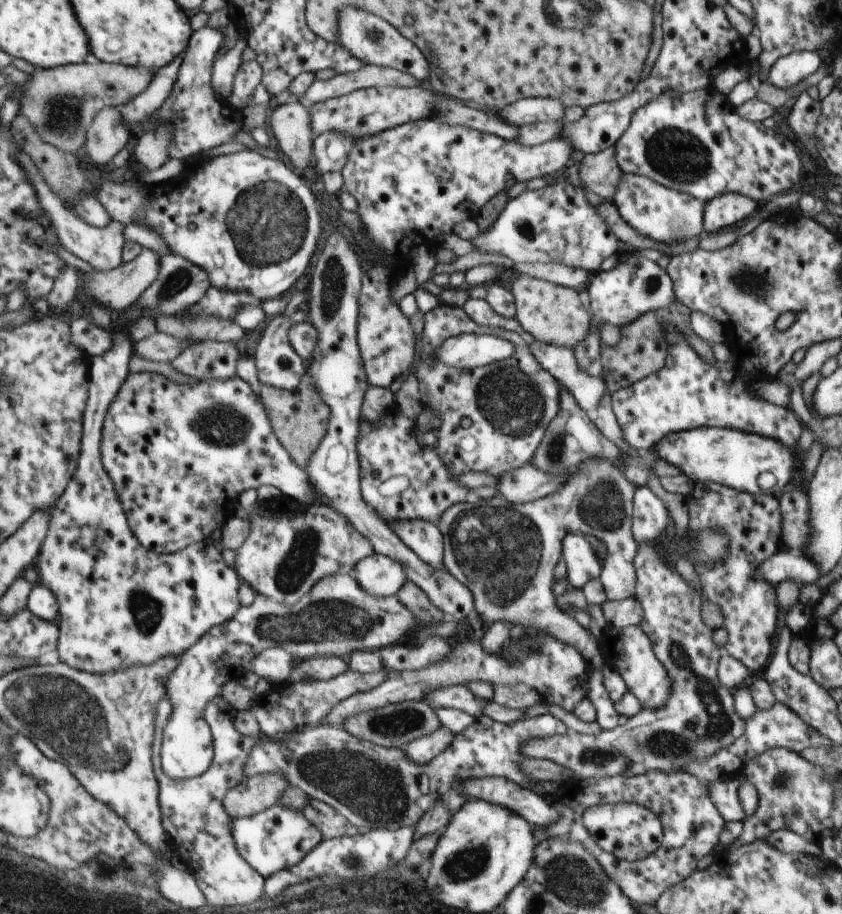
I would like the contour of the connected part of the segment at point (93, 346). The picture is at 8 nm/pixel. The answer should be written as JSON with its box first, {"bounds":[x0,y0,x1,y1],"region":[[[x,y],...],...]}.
{"bounds":[70,317,114,358],"region":[[[70,317],[70,338],[78,350],[84,350],[91,358],[106,354],[114,346],[111,333],[86,318]]]}

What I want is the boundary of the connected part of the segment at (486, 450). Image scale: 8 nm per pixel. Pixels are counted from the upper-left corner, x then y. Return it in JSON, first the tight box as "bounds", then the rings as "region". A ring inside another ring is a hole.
{"bounds":[416,304,560,476],"region":[[[440,304],[430,310],[424,320],[424,330],[420,336],[420,364],[416,370],[416,378],[420,384],[421,403],[424,407],[440,413],[443,421],[437,430],[438,440],[432,446],[444,466],[452,472],[452,476],[467,472],[485,472],[488,475],[502,475],[531,463],[544,434],[560,411],[560,388],[558,380],[540,366],[530,346],[517,334],[505,329],[491,328],[475,324],[464,312],[463,308]],[[458,334],[486,334],[506,338],[512,342],[515,352],[511,358],[502,362],[491,363],[472,369],[458,369],[446,366],[434,358],[440,344]]]}

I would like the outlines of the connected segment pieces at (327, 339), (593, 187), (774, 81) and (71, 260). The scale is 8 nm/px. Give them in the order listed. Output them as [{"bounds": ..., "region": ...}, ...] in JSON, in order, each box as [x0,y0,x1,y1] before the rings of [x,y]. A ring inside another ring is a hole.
[{"bounds":[304,230,475,623],"region":[[[334,230],[312,273],[312,281],[308,293],[310,322],[318,328],[318,344],[307,364],[307,371],[313,378],[313,385],[321,400],[330,410],[330,419],[326,433],[319,441],[318,447],[310,454],[304,472],[312,484],[312,490],[318,496],[316,505],[326,506],[342,514],[354,530],[358,530],[370,544],[374,552],[390,556],[400,562],[406,570],[406,576],[414,582],[426,597],[456,623],[464,623],[475,614],[472,592],[461,584],[446,570],[438,570],[428,566],[396,534],[387,524],[365,504],[360,488],[360,460],[358,460],[358,436],[360,436],[360,416],[364,396],[369,388],[364,366],[362,366],[360,348],[357,342],[359,322],[359,300],[362,288],[362,262],[359,260],[356,246],[346,236]]]},{"bounds":[579,148,623,202],"region":[[[608,148],[598,154],[586,154],[579,166],[582,187],[612,202],[622,180],[623,172],[616,162],[616,148]]]},{"bounds":[767,51,822,88],"region":[[[817,51],[792,52],[772,64],[767,81],[776,88],[794,88],[804,78],[818,71],[822,64]]]},{"bounds":[56,242,160,314],"region":[[[60,242],[56,246],[56,254],[58,254],[58,258],[65,260],[68,266],[74,266],[84,274],[84,290],[90,298],[96,300],[97,305],[106,306],[106,309],[116,310],[120,314],[138,301],[138,298],[156,281],[160,272],[160,256],[149,250],[140,252],[134,260],[124,263],[120,268],[114,268],[114,270],[108,270],[108,272],[98,272],[98,274],[88,262],[82,261],[68,252],[64,248],[64,244]]]}]

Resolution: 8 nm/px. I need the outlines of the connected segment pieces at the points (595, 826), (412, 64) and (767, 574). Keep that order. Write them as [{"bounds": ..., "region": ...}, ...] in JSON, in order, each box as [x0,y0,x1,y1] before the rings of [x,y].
[{"bounds":[583,803,663,861],"region":[[[605,803],[596,805],[583,814],[583,824],[596,840],[599,848],[604,848],[616,859],[636,861],[644,859],[659,849],[663,840],[662,824],[652,811],[636,803]]]},{"bounds":[338,6,429,82],"region":[[[346,6],[338,14],[338,20],[340,20],[338,43],[358,60],[362,60],[364,65],[394,68],[420,82],[429,76],[426,59],[422,52],[408,38],[402,36],[394,26],[390,26],[379,16],[370,14],[368,10],[356,10],[354,6]]]},{"bounds":[758,548,821,587],"region":[[[782,548],[760,565],[758,576],[772,586],[777,586],[784,580],[792,580],[799,587],[803,584],[812,587],[821,577],[818,566],[804,552],[795,554]]]}]

